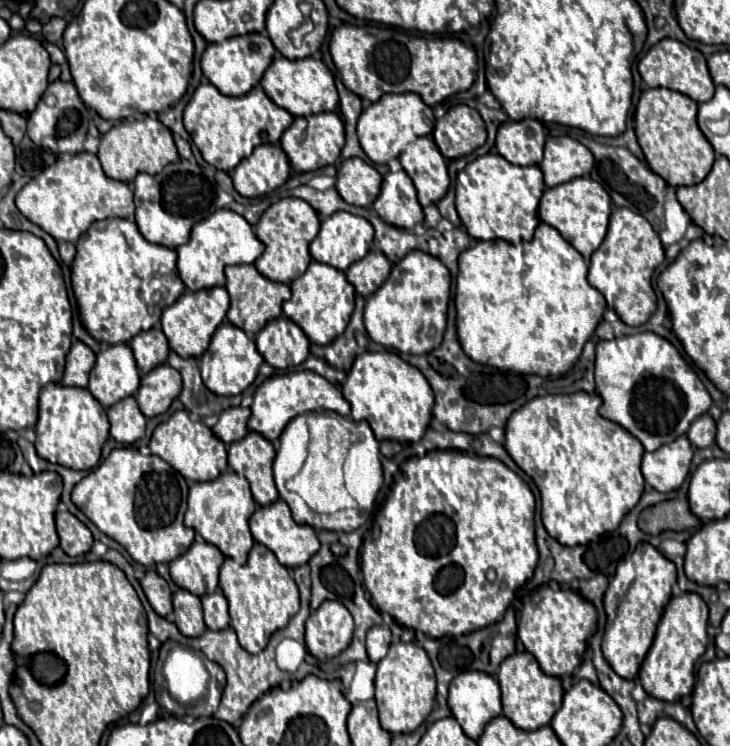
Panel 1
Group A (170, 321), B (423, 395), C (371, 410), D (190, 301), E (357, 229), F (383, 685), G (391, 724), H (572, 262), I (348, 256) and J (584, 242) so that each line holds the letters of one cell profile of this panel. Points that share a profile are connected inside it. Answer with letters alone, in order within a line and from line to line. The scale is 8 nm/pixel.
A D
B C
E I
F G
H
J

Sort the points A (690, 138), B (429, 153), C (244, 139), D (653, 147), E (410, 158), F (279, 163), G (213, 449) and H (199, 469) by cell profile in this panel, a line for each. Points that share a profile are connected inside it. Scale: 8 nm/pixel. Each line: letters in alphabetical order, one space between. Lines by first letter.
A D
B E
C
F
G H

